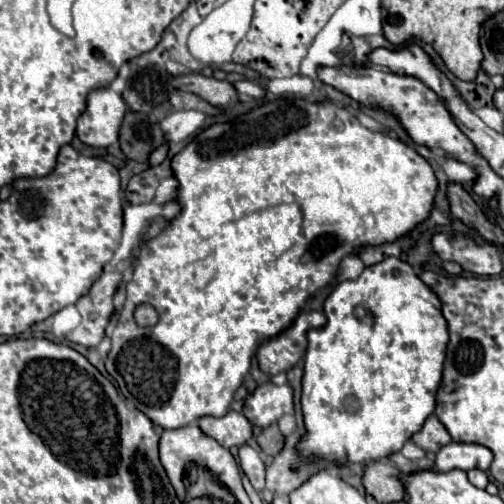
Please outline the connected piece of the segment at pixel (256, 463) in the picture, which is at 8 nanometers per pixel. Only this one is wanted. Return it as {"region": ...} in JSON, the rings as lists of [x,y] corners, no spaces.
{"region":[[[242,445],[240,447],[240,465],[242,465],[244,473],[248,475],[254,491],[260,493],[264,489],[264,463],[262,463],[258,451],[254,451],[248,445]]]}

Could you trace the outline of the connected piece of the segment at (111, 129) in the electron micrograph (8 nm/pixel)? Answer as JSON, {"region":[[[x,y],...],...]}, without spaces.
{"region":[[[110,87],[94,89],[86,99],[86,111],[78,119],[76,135],[92,147],[108,147],[118,141],[118,129],[126,113],[124,99]]]}

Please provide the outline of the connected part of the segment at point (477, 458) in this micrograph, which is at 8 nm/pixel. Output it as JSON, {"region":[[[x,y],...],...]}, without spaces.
{"region":[[[448,443],[436,453],[436,469],[438,471],[452,471],[452,469],[482,469],[488,471],[492,463],[492,451],[478,443]]]}

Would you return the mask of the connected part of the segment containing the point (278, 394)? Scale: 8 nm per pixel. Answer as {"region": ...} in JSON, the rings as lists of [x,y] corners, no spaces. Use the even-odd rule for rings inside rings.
{"region":[[[262,383],[256,387],[252,395],[244,401],[242,413],[248,417],[252,425],[268,427],[272,423],[278,423],[282,415],[294,415],[294,393],[288,383],[274,385],[274,383]]]}

